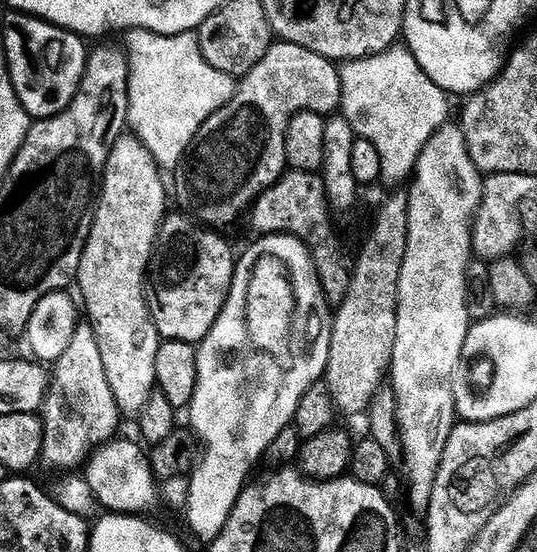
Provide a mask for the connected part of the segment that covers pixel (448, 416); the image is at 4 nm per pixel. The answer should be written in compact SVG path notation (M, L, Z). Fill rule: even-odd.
M448 125L431 138L429 145L425 145L409 183L409 245L405 249L405 265L401 265L397 337L393 345L389 381L398 403L396 419L402 454L407 457L407 467L411 470L411 503L418 499L431 499L445 445L457 422L455 374L465 362L463 346L472 324L466 308L466 273L467 265L473 259L471 228L483 196L483 181L484 176L469 157L462 126Z

